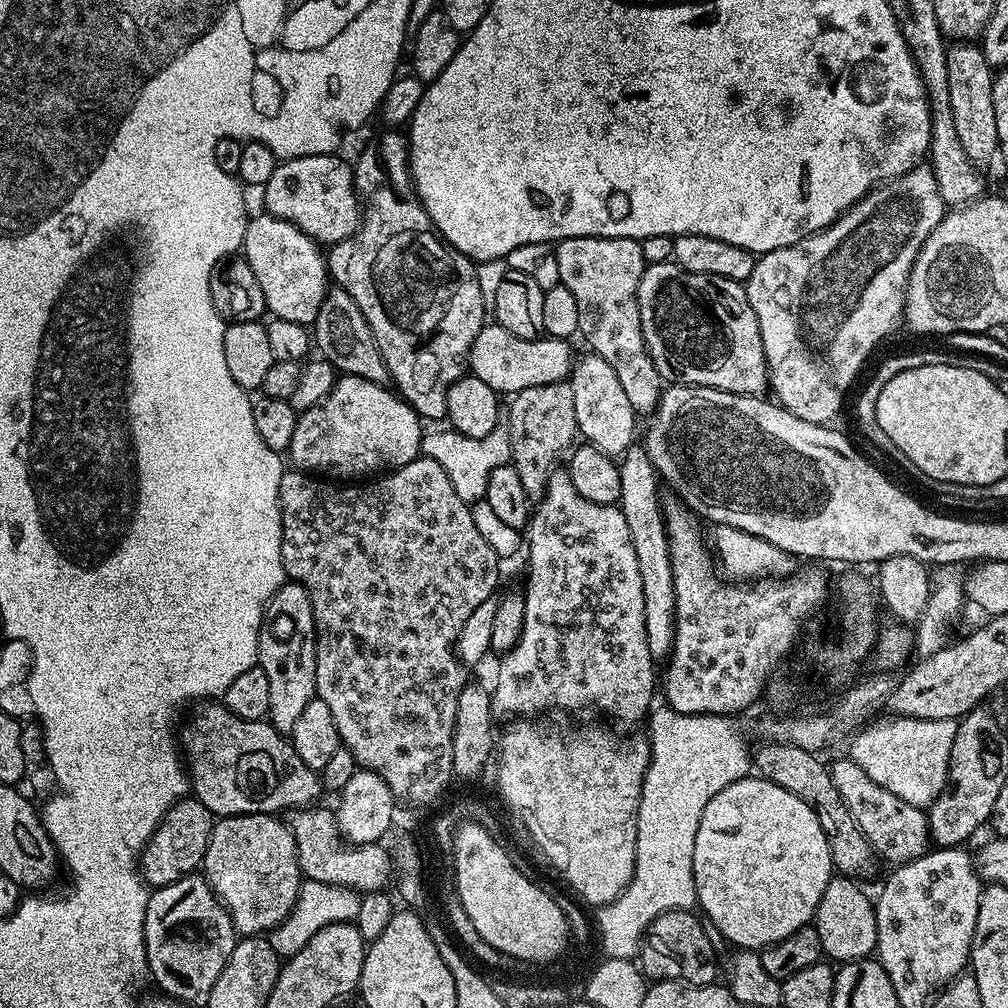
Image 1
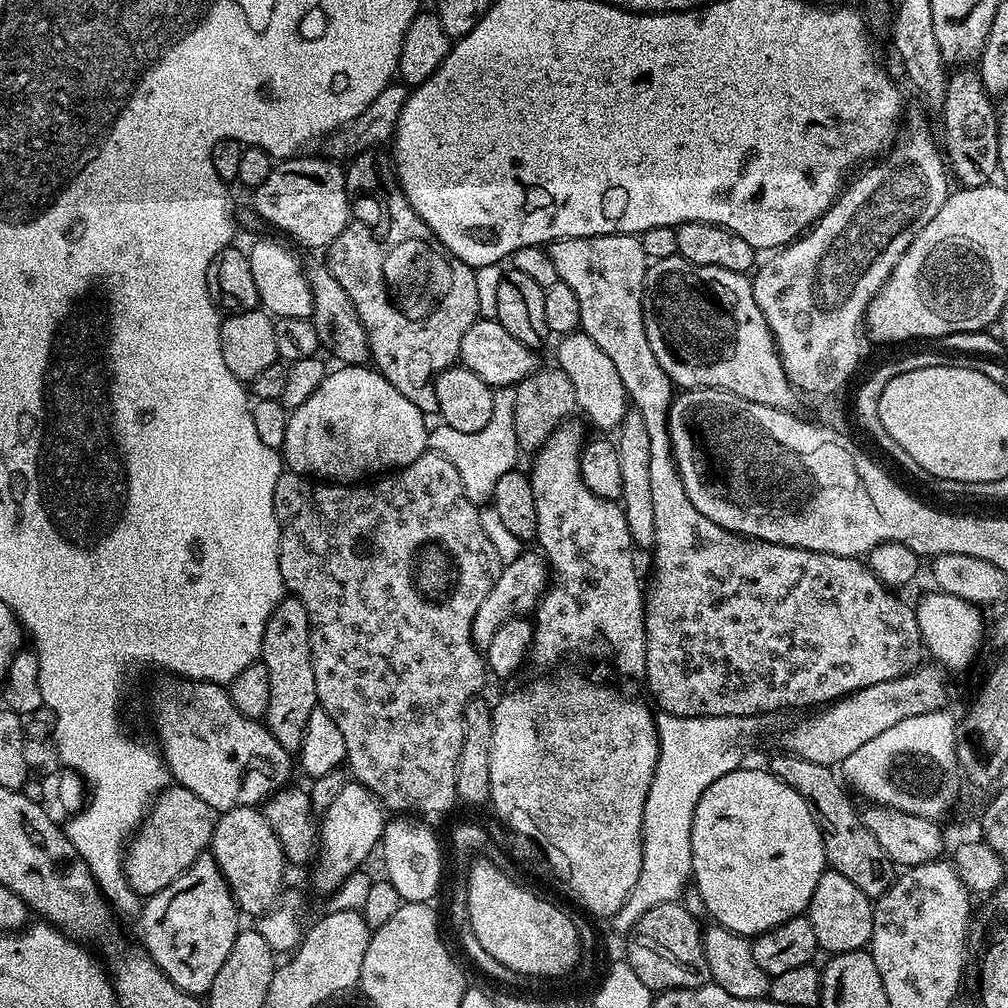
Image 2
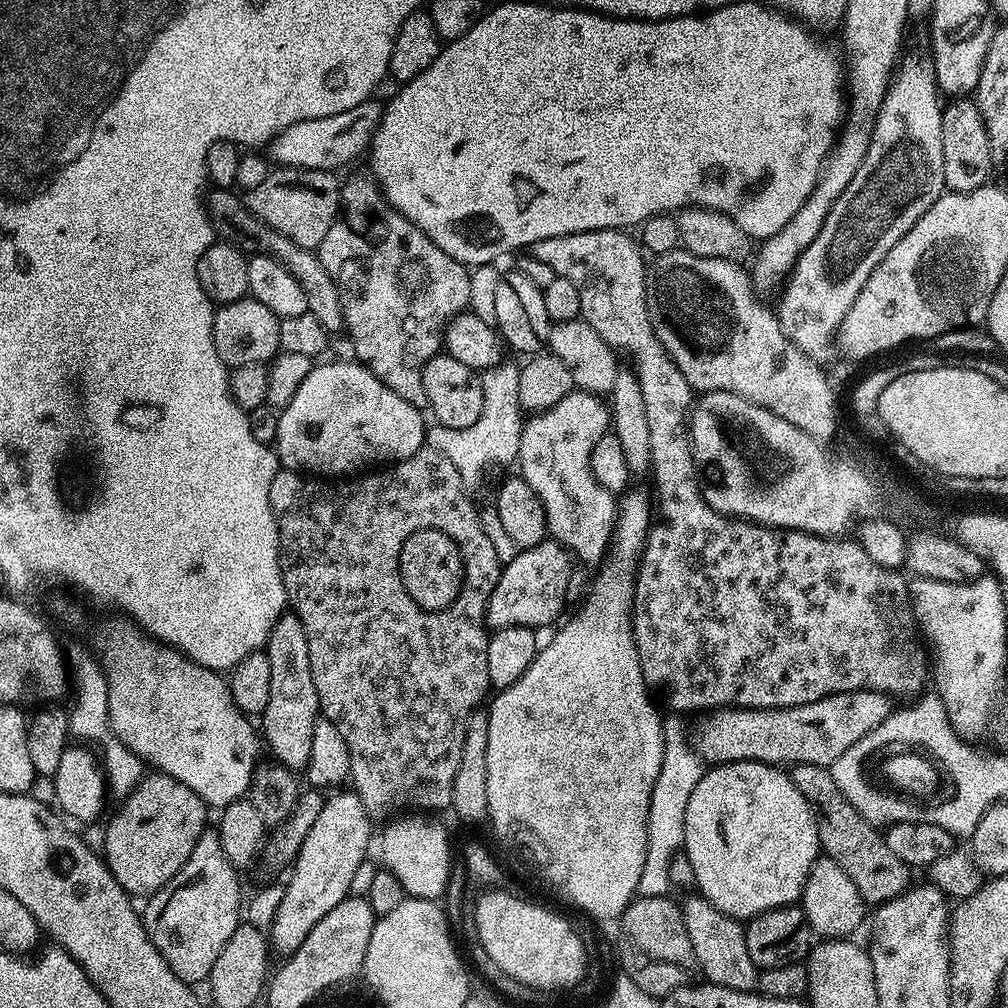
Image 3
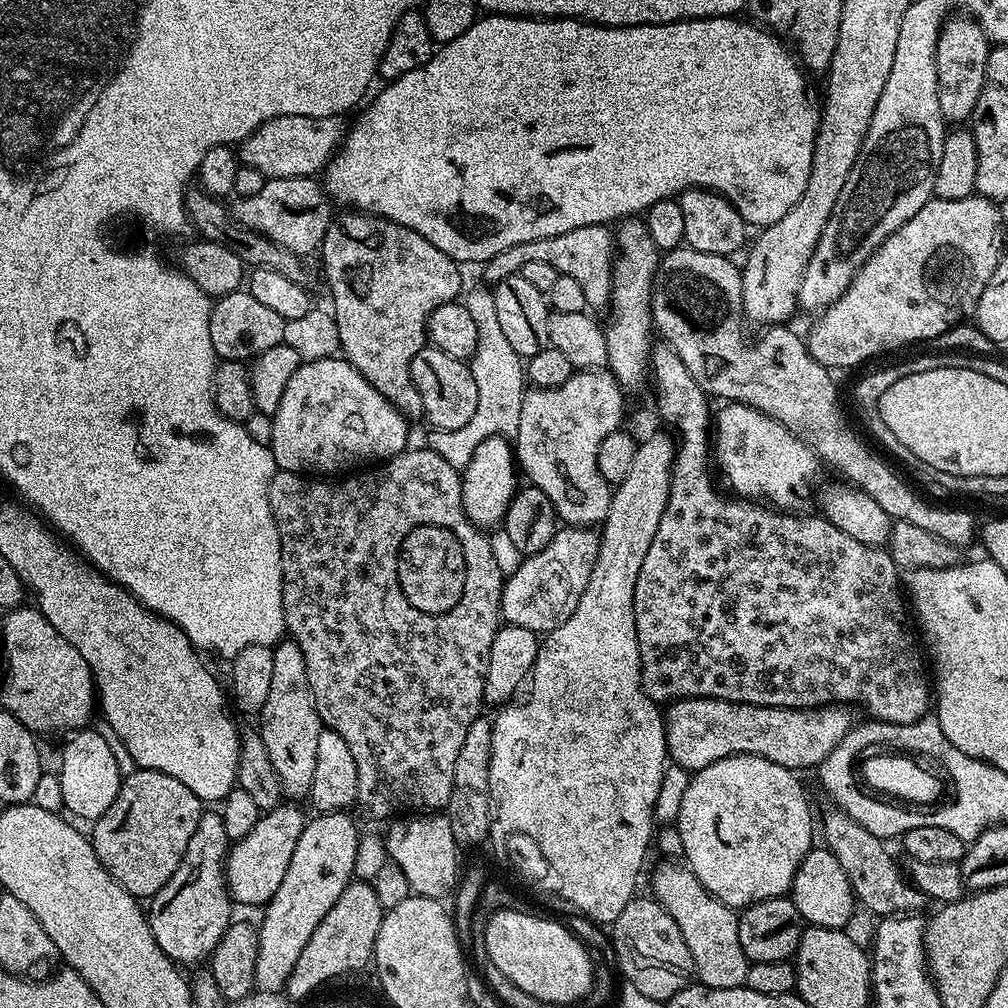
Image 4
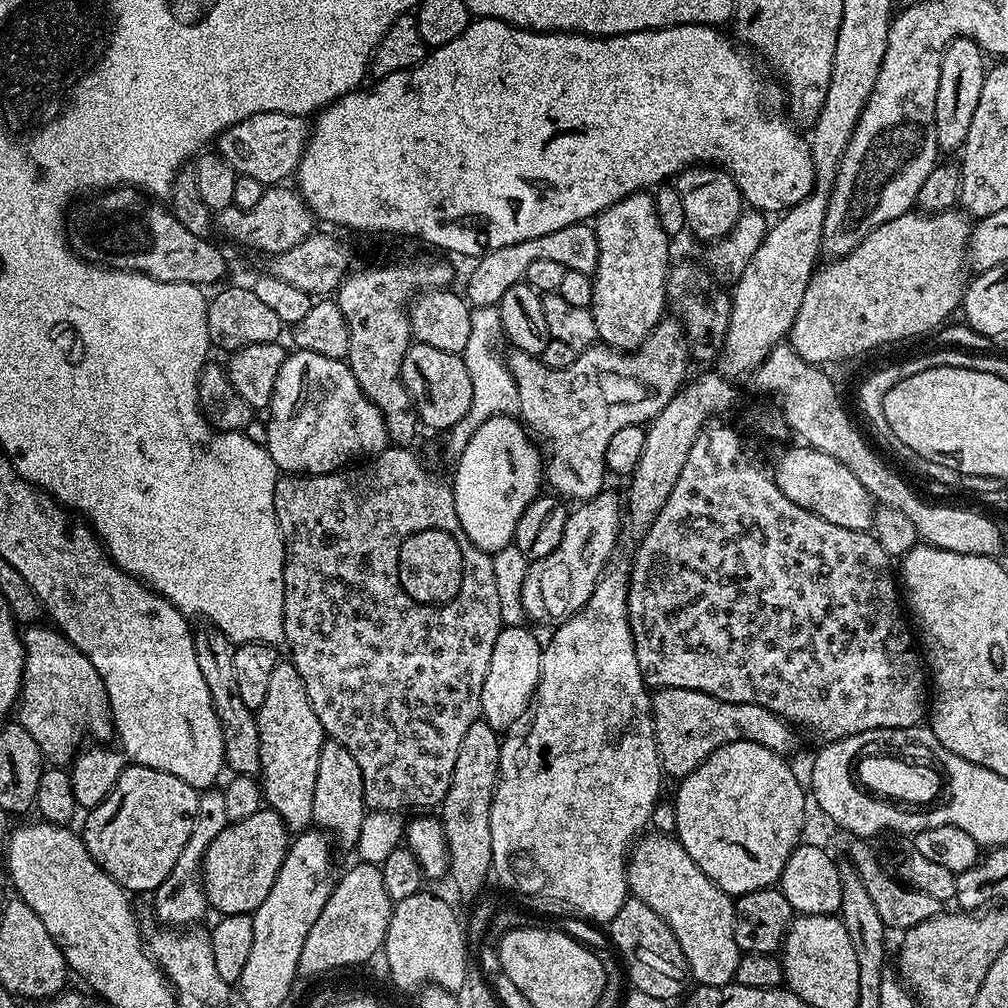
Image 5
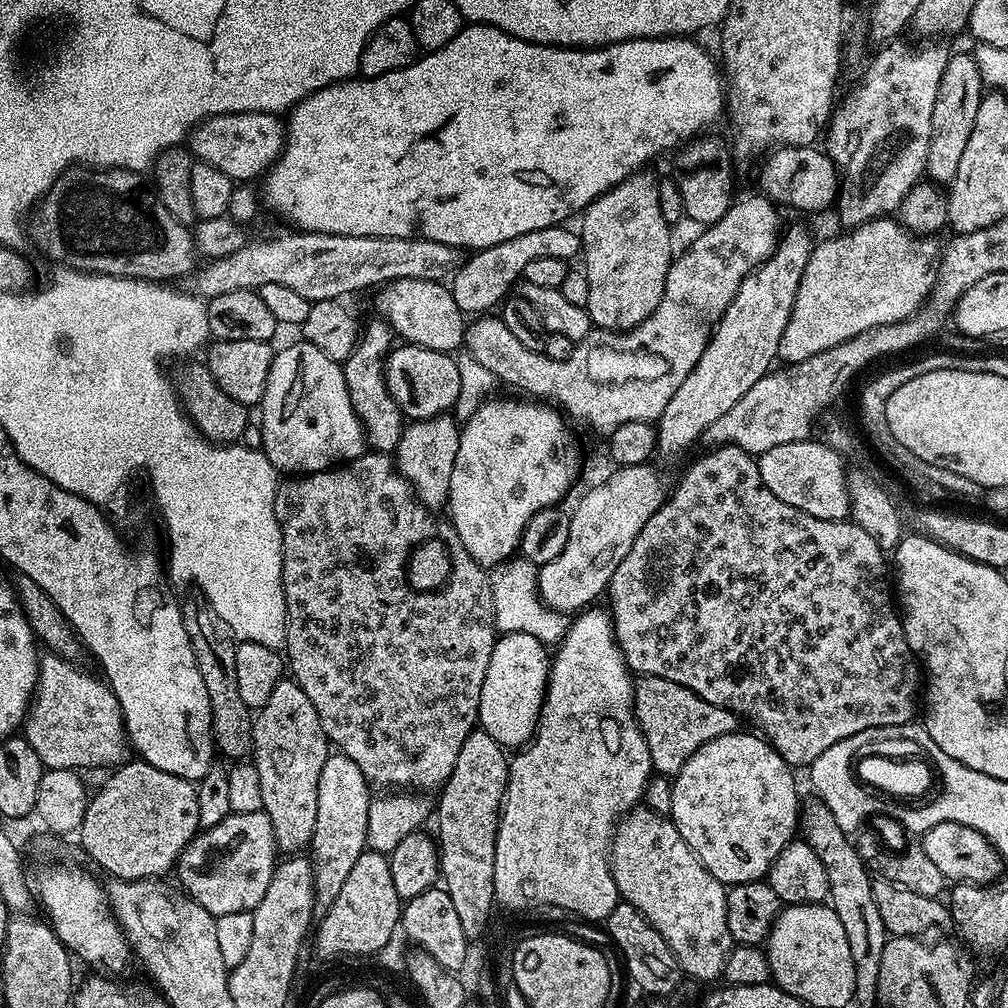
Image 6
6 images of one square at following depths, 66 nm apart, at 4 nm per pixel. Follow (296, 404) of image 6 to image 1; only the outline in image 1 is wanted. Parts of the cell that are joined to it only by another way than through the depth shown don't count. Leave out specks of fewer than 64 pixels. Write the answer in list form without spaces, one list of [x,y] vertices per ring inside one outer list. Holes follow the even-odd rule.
[[[341,375],[330,390],[330,394],[326,394],[326,398],[322,402],[318,402],[313,408],[308,408],[305,412],[297,415],[296,425],[294,426],[294,438],[290,438],[290,446],[288,447],[287,455],[289,457],[292,456],[293,462],[296,463],[293,465],[295,465],[299,471],[307,472],[309,474],[323,474],[328,478],[368,478],[373,474],[383,473],[385,470],[406,466],[411,460],[415,460],[421,455],[422,432],[420,436],[420,424],[422,425],[421,417],[417,416],[416,411],[397,395],[391,387],[383,384],[375,384],[374,382],[366,382],[366,378]]]

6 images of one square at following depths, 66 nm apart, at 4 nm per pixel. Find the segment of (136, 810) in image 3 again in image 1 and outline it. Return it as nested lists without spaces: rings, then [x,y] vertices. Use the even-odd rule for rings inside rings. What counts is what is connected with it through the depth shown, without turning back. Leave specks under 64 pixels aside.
[[[195,798],[176,801],[161,818],[156,833],[140,854],[140,874],[144,883],[153,889],[165,888],[168,884],[178,882],[178,878],[193,875],[204,863],[213,823],[212,811],[202,801]]]

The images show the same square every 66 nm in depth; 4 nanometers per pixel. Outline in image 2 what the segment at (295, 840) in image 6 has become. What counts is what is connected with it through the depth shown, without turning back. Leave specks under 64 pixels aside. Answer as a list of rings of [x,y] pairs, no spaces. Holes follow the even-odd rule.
[[[291,594],[274,606],[262,634],[260,660],[270,670],[270,706],[263,719],[270,734],[290,754],[299,753],[302,734],[306,734],[306,721],[318,706],[314,686],[314,666],[312,665],[312,643],[310,642],[310,622],[306,606]]]

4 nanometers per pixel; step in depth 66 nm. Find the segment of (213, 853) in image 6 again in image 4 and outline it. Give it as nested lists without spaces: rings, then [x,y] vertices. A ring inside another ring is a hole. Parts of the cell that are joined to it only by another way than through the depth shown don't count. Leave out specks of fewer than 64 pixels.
[[[284,802],[276,809],[263,813],[250,834],[235,841],[229,849],[225,861],[225,883],[237,905],[263,906],[282,884],[294,847],[308,821],[307,814],[300,807],[294,802]]]

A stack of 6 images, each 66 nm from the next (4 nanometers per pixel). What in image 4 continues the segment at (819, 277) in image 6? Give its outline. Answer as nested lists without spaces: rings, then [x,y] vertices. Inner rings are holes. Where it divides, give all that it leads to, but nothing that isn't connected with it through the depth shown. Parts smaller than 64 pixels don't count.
[[[975,194],[957,200],[928,200],[910,222],[894,230],[876,248],[875,254],[856,271],[850,287],[813,319],[817,320],[808,336],[806,332],[808,353],[823,368],[852,368],[879,352],[916,344],[919,340],[932,340],[950,331],[963,316],[971,317],[1002,255],[1000,243],[1004,240],[1004,228],[996,208],[999,207],[993,201]]]

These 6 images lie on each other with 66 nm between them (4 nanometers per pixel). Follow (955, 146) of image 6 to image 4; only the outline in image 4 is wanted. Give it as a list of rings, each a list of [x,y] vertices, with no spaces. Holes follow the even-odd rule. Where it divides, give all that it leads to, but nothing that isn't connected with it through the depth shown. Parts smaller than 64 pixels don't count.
[[[956,14],[945,20],[941,26],[936,47],[938,106],[942,118],[949,125],[963,125],[976,109],[978,94],[982,94],[982,82],[986,78],[986,58],[989,51],[988,36],[971,16]]]

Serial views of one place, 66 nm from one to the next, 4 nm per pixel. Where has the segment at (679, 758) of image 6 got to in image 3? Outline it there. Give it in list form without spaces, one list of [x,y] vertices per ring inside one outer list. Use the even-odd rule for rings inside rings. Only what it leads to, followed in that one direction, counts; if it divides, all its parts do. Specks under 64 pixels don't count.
[[[858,690],[843,692],[822,698],[818,702],[806,702],[793,708],[717,708],[705,715],[696,724],[696,736],[700,744],[695,745],[705,765],[732,764],[736,760],[757,760],[763,764],[791,766],[813,764],[828,768],[842,753],[850,750],[858,738],[866,738],[870,730],[882,726],[882,722],[893,715],[893,701],[882,692]]]

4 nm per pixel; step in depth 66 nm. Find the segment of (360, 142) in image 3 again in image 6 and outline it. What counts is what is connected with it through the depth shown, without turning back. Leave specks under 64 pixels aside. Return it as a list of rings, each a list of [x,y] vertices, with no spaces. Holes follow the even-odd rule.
[[[235,112],[203,120],[191,129],[186,144],[199,163],[222,170],[222,174],[234,182],[252,182],[255,176],[263,177],[280,157],[285,135],[286,128],[279,115],[270,112]]]

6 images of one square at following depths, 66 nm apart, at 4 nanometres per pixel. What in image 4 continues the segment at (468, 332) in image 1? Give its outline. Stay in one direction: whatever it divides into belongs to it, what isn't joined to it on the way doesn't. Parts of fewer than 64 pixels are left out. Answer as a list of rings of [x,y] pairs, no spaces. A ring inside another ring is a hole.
[[[344,210],[344,212],[333,219],[332,225],[328,227],[328,233],[324,235],[324,242],[320,245],[319,255],[324,255],[324,268],[328,271],[328,288],[332,291],[332,304],[330,303],[330,311],[336,318],[338,326],[338,338],[340,339],[340,352],[343,359],[354,366],[354,370],[358,370],[362,374],[362,378],[366,378],[366,382],[370,382],[370,386],[374,386],[374,390],[378,390],[378,394],[382,394],[395,408],[400,409],[409,421],[423,421],[425,419],[424,407],[422,406],[422,394],[418,394],[418,386],[414,386],[412,375],[410,374],[410,366],[414,362],[414,358],[424,349],[428,340],[428,320],[431,314],[438,306],[453,303],[461,295],[460,292],[460,268],[461,265],[457,261],[451,260],[446,254],[442,254],[442,250],[438,250],[438,246],[434,246],[430,242],[426,242],[426,238],[422,238],[422,234],[418,234],[414,230],[410,230],[406,226],[402,226],[393,220],[387,220],[381,216],[374,216],[370,212],[358,212],[355,210]]]

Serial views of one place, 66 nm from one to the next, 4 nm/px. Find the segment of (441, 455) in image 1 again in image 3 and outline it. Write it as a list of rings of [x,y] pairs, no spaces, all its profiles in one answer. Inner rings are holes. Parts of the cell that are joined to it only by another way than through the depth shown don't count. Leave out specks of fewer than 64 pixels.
[[[500,362],[494,368],[483,369],[480,385],[484,401],[478,422],[465,428],[451,428],[433,423],[427,429],[427,447],[438,450],[438,454],[443,454],[445,458],[450,458],[450,462],[454,462],[454,470],[458,470],[465,488],[469,490],[482,487],[484,475],[495,464],[517,463],[520,455],[520,436],[524,432],[526,421],[518,398],[519,377],[520,368],[506,362]]]

